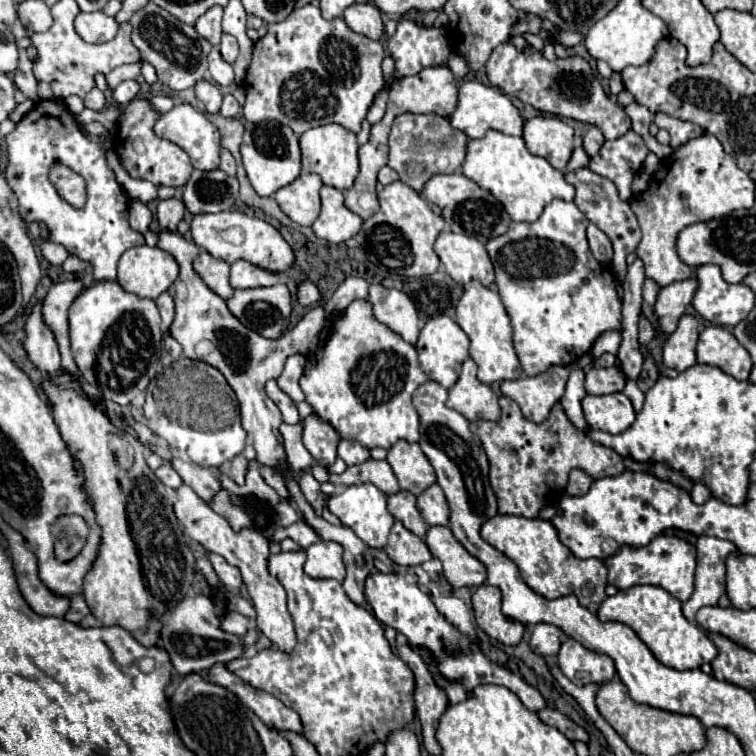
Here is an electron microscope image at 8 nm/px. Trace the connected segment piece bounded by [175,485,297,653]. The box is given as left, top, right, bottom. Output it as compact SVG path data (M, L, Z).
M181 485L177 489L177 503L175 503L175 515L179 519L179 523L185 527L187 535L201 543L207 551L213 551L217 555L221 555L229 565L235 565L241 571L243 583L247 587L247 593L257 609L257 629L261 633L265 633L273 645L277 645L283 651L291 651L297 643L295 639L295 629L293 629L293 619L287 611L287 597L285 597L285 589L281 587L281 583L269 575L267 571L267 559L269 559L269 541L265 535L261 535L259 531L251 531L251 529L243 529L239 533L235 533L229 525L229 521L225 521L225 517L217 515L201 497L197 497L197 493L193 493L193 489L189 489L187 485Z

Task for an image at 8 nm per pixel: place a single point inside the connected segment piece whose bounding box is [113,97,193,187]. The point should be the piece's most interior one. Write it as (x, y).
(145, 156)

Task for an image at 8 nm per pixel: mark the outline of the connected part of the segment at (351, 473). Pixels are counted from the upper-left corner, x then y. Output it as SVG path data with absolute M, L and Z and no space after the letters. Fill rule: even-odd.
M367 459L361 465L347 467L347 471L341 475L329 473L329 483L333 483L333 485L373 483L385 495L399 493L399 483L397 483L397 477L395 477L391 465L387 461L375 461L375 459Z

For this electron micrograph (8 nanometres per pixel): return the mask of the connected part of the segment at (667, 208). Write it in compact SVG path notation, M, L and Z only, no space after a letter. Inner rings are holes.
M703 135L687 141L661 161L659 171L647 191L635 195L631 209L637 215L641 227L641 243L637 255L645 263L645 277L653 279L659 287L675 281L689 279L693 275L675 249L675 239L687 225L723 217L735 209L749 209L755 203L755 183L749 175L737 167L735 159L727 155L713 135Z

